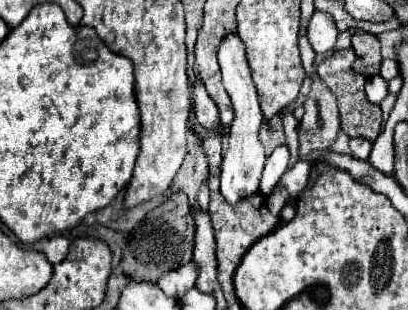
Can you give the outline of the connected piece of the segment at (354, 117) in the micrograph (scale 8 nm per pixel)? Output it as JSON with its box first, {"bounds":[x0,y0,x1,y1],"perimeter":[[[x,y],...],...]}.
{"bounds":[318,49,382,141],"perimeter":[[[344,49],[344,51],[334,51],[328,55],[320,65],[318,65],[318,75],[320,79],[330,87],[330,91],[338,99],[338,109],[340,109],[340,119],[342,119],[342,131],[348,137],[364,137],[368,141],[374,141],[380,135],[380,125],[382,125],[382,111],[378,105],[370,103],[366,93],[364,93],[364,83],[366,77],[358,75],[352,71],[354,63],[354,49]]]}

